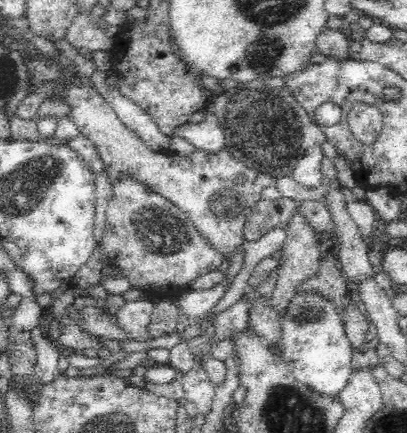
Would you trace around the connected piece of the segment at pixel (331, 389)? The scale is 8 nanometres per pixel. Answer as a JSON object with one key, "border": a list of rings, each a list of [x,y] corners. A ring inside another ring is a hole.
{"border":[[[295,296],[284,320],[284,354],[281,359],[292,371],[295,380],[322,398],[337,398],[353,376],[350,346],[344,325],[339,322],[330,304],[317,296]]]}

